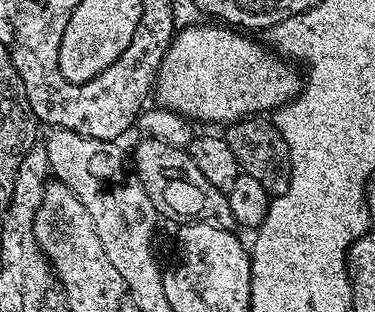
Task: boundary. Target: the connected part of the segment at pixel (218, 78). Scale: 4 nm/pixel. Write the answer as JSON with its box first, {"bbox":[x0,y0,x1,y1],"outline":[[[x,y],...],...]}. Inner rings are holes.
{"bbox":[155,22,302,126],"outline":[[[201,22],[179,29],[172,37],[172,45],[166,50],[166,58],[162,58],[160,73],[156,75],[155,99],[160,99],[157,101],[171,112],[178,112],[193,121],[209,120],[219,126],[243,120],[245,116],[271,113],[295,100],[302,87],[301,73],[287,59],[281,58],[263,43],[255,44],[248,36],[251,35],[216,22]]]}

